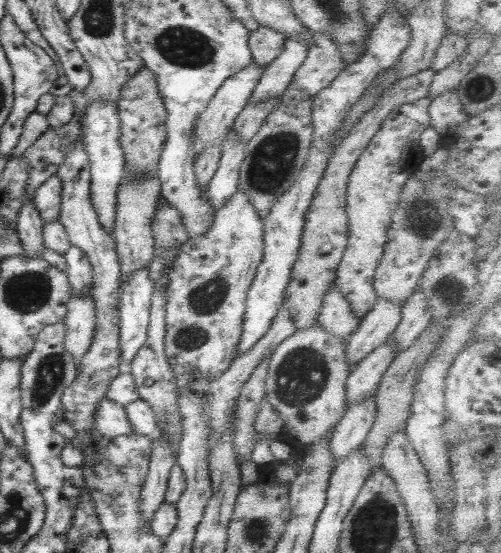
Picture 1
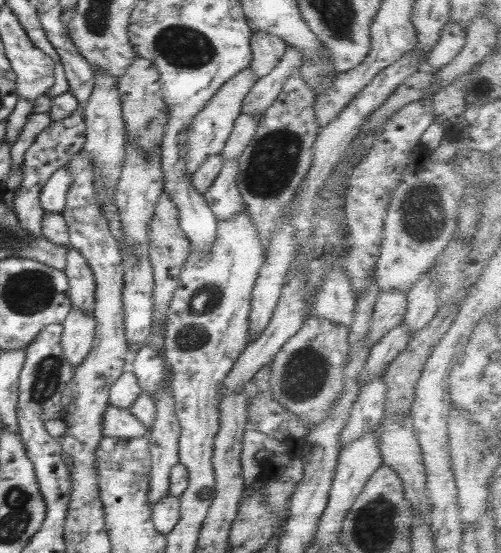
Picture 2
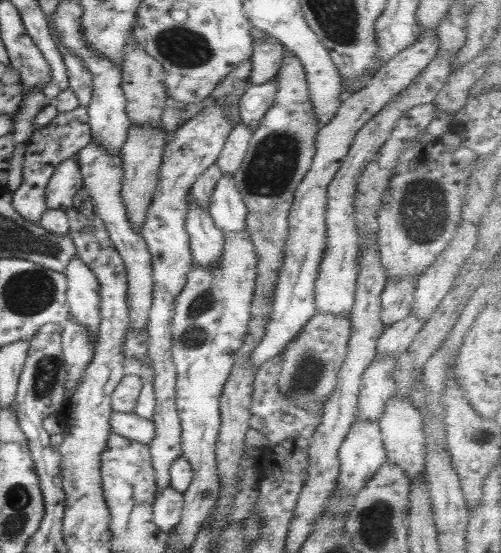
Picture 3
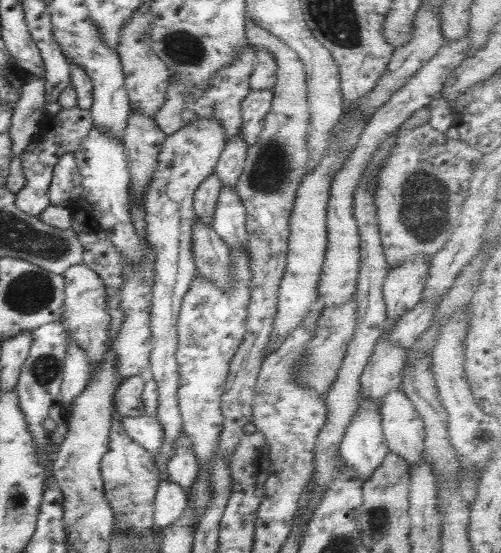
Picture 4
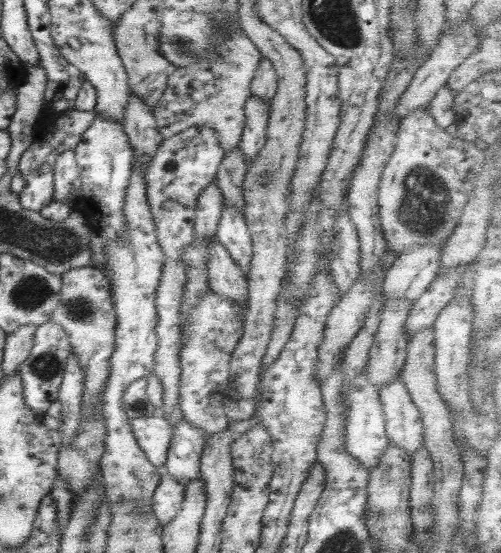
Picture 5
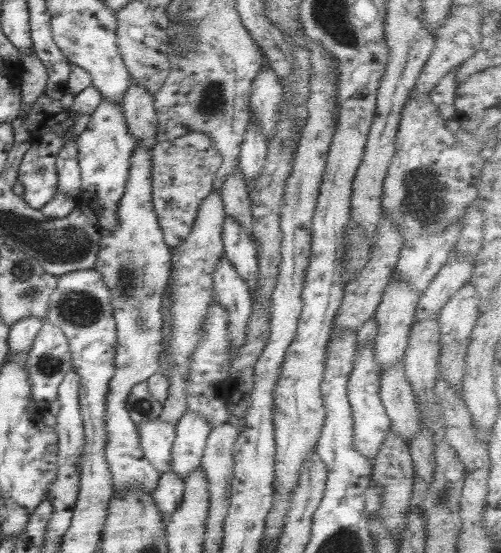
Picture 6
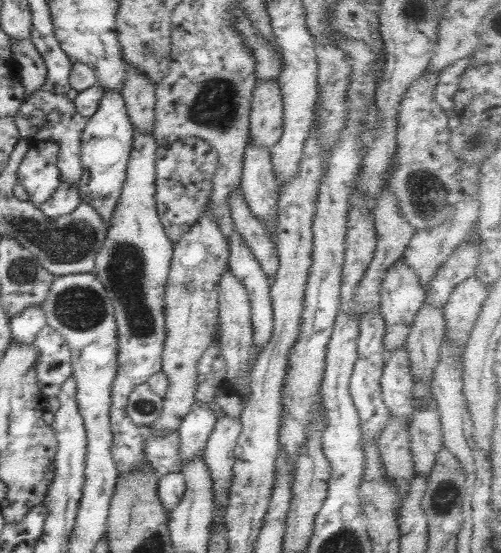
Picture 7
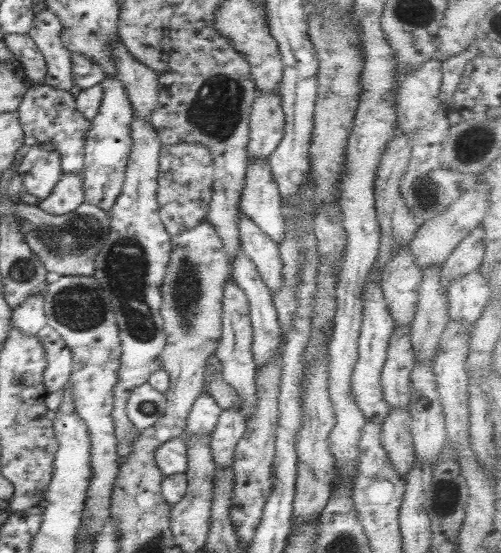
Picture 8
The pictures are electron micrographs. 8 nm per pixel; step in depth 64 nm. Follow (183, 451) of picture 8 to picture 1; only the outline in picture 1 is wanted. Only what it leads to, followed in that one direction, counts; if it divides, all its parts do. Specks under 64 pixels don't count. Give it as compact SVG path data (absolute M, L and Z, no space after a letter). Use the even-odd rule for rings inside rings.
M107 398L98 403L93 414L93 425L91 434L100 440L109 440L118 435L135 433L127 419L125 408Z

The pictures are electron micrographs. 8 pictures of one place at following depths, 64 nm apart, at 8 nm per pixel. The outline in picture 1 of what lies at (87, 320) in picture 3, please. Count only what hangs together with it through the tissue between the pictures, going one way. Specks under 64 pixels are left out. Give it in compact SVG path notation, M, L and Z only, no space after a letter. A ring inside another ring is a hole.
M70 246L65 253L66 274L71 286L72 295L90 295L93 281L93 268L86 254L76 246Z

